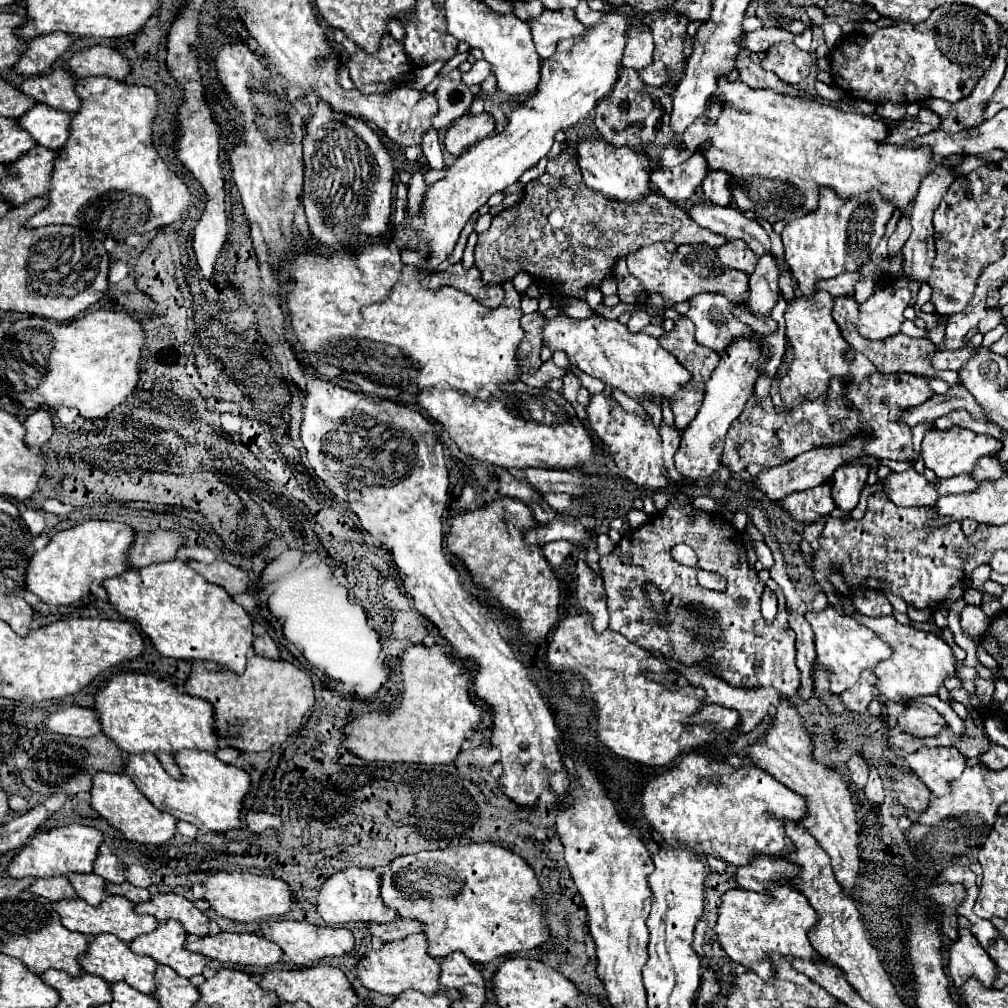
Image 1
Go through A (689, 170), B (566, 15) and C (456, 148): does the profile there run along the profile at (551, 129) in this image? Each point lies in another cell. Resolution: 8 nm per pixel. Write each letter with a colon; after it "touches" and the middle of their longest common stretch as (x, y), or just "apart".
A: apart
B: touches (562, 40)
C: touches (475, 144)

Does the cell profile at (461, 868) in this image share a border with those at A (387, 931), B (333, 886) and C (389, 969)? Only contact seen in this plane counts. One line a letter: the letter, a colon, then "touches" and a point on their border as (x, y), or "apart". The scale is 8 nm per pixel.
A: touches (415, 920)
B: touches (383, 899)
C: touches (427, 947)

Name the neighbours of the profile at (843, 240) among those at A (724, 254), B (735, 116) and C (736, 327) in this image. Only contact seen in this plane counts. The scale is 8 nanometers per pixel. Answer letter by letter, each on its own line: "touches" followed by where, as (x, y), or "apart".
A: apart
B: touches (842, 199)
C: apart

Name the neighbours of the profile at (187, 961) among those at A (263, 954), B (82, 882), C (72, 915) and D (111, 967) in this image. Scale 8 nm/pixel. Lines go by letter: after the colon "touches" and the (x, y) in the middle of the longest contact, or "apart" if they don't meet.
A: touches (203, 954)
B: apart
C: touches (145, 934)
D: touches (142, 954)

